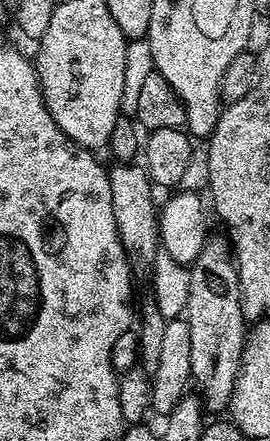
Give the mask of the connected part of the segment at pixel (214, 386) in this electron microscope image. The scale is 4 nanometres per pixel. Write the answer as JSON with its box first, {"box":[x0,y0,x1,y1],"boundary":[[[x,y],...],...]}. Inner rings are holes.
{"box":[183,237,247,412],"boundary":[[[206,237],[199,256],[188,267],[191,296],[187,296],[183,315],[183,321],[191,328],[191,382],[204,409],[209,412],[224,411],[228,407],[237,372],[241,369],[241,353],[245,351],[247,337],[237,265],[233,262],[228,237],[220,237]]]}

